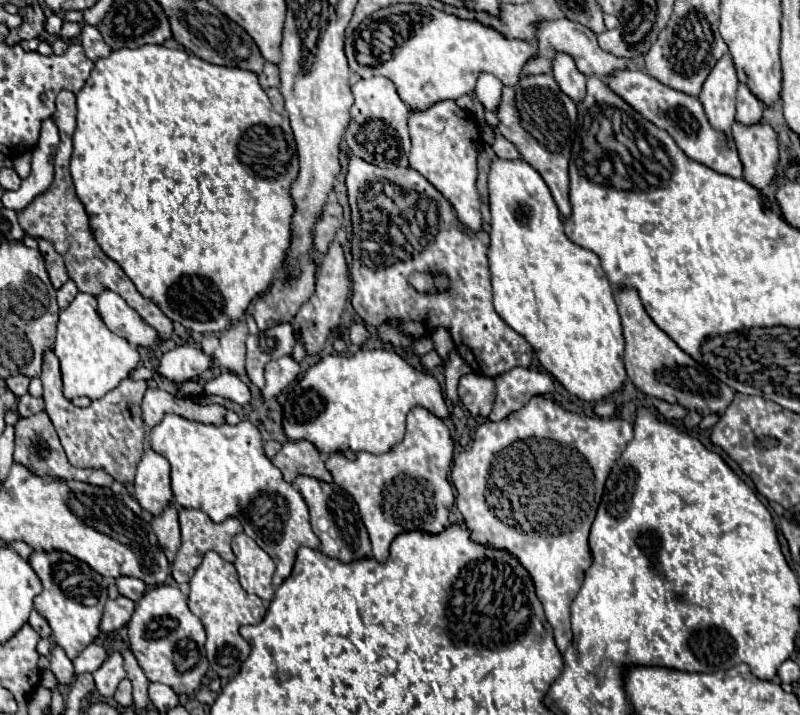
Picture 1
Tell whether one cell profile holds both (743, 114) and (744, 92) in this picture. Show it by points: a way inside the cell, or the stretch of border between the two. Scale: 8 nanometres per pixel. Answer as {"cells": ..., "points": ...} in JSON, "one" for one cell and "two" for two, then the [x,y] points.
{"cells":"one","points":[[754,111]]}

